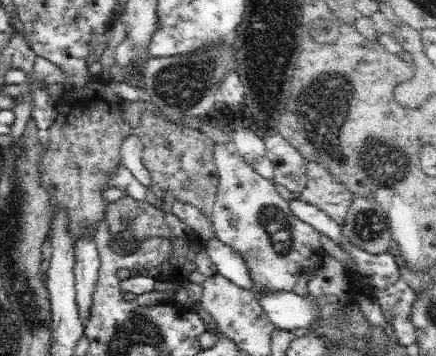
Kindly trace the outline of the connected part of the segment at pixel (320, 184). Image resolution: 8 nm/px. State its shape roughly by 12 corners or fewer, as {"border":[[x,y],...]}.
{"border":[[307,162],[300,201],[344,225],[355,194]]}

